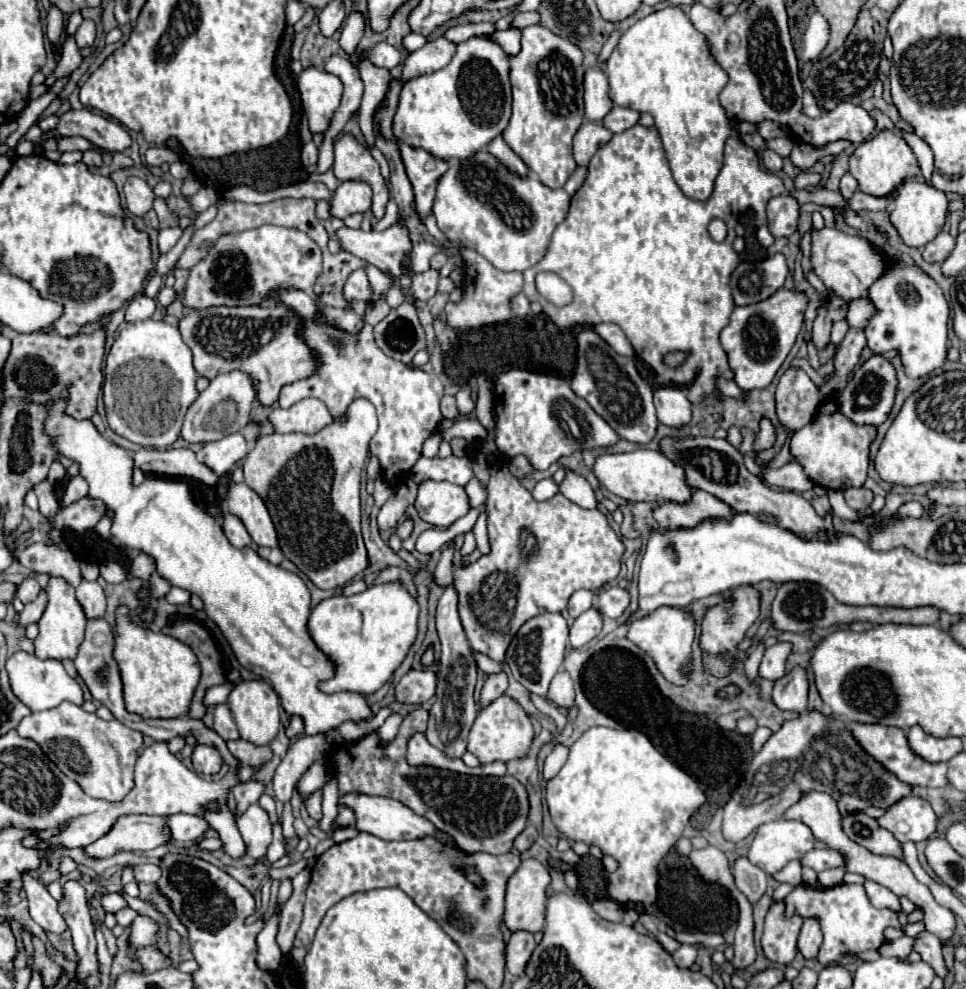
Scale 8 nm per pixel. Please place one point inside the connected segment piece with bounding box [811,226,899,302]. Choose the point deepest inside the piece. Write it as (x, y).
(848, 265)

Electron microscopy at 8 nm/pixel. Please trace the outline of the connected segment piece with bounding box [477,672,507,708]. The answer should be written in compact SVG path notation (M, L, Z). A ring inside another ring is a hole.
M503 672L489 676L489 678L485 680L485 684L483 684L483 690L481 690L481 696L479 696L477 706L479 706L479 708L489 706L493 700L497 700L499 696L503 696L505 690L507 690L507 676L505 676Z

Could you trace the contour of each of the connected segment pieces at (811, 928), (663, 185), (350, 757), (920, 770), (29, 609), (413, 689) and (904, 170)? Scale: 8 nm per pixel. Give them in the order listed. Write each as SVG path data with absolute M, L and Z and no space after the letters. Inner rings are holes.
M805 918L801 934L799 934L799 944L797 944L801 954L805 958L815 958L819 952L821 940L823 940L823 934L819 928L819 920L817 918Z
M637 124L635 128L629 128L621 134L613 134L613 138L591 158L585 184L571 198L571 210L567 218L555 228L547 256L535 268L523 272L523 292L531 302L541 302L543 314L547 314L561 328L575 324L595 326L601 322L617 324L623 328L637 356L655 370L657 382L685 382L689 390L687 396L691 402L695 402L699 396L715 392L717 376L731 378L731 372L727 372L727 354L719 344L719 332L727 326L727 320L735 308L731 300L729 276L739 264L739 256L733 250L737 218L743 210L752 208L757 226L764 224L767 221L766 206L769 198L781 196L783 192L785 188L781 178L761 168L755 150L729 136L725 142L723 168L717 174L713 194L703 202L693 200L685 196L675 184L663 152L663 144L659 140L659 132L655 128L643 128ZM713 218L721 218L727 224L729 232L723 242L711 240L707 232L707 224ZM543 270L557 272L573 288L575 298L569 306L557 308L537 294L535 274ZM669 352L687 354L679 370L663 370L663 358Z
M419 706L405 716L395 740L391 740L385 746L379 742L377 732L371 732L371 734L359 738L357 742L331 746L327 760L329 760L329 770L331 770L333 778L337 780L339 798L349 792L395 798L395 800L407 804L413 812L419 812L419 816L427 816L427 820L431 820L437 828L443 828L443 832L447 832L459 844L459 848L463 848L465 852L507 854L511 850L515 836L519 836L519 832L527 824L529 802L527 802L527 792L525 792L523 784L519 780L515 780L513 776L501 776L501 778L497 778L497 776L465 776L459 772L441 770L441 768L433 768L433 766L409 766L405 760L407 742L413 734L427 730L427 720L429 720L429 712Z
M845 722L845 728L853 734L857 744L869 756L873 756L885 770L895 774L901 782L905 782L909 786L933 786L933 788L939 788L939 786L947 784L947 764L945 762L931 764L931 762L923 760L921 756L917 756L909 748L907 736L905 736L905 732L901 728L883 726L883 724L859 724L859 722Z
M41 592L41 594L37 596L37 600L29 602L29 604L19 612L17 626L25 628L25 626L29 626L29 624L37 622L37 620L41 618L41 614L43 614L43 608L45 608L45 606L47 606L47 596L45 596L45 592Z
M409 670L395 686L395 700L407 706L419 706L435 696L435 674L431 670Z
M883 130L877 138L861 142L855 152L849 156L849 174L853 174L859 182L859 188L873 196L887 196L891 190L895 190L901 182L915 178L919 172L917 160L913 152L909 150L907 142L889 130Z

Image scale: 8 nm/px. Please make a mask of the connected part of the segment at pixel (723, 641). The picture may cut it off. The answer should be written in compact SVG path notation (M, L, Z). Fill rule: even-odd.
M741 586L735 588L733 594L725 600L721 600L717 606L707 608L703 622L701 622L701 634L699 634L699 646L701 650L709 654L721 654L727 650L733 650L747 634L747 630L755 624L759 618L759 592L755 586Z

